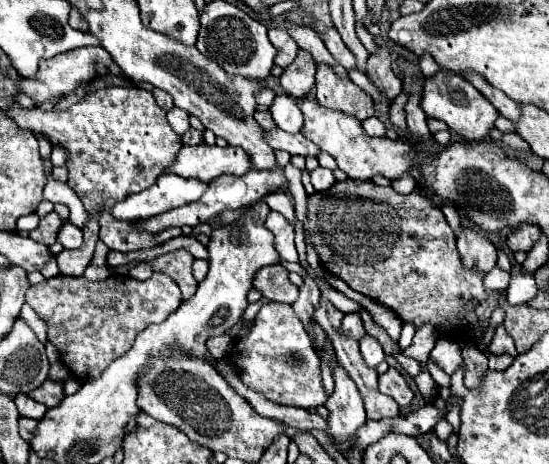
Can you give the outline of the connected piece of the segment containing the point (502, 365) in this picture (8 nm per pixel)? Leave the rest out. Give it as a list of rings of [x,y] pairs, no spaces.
[[[489,354],[489,370],[493,370],[493,372],[497,372],[497,370],[507,370],[507,368],[511,366],[511,362],[513,362],[513,358],[509,358],[507,354],[503,354],[503,356],[493,356],[493,354]]]

